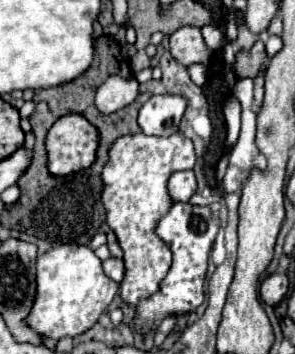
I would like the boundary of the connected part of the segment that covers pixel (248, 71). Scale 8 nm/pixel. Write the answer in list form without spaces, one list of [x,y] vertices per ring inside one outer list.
[[[255,42],[251,46],[249,52],[241,50],[235,56],[235,74],[237,78],[257,78],[259,72],[263,72],[269,64],[269,56],[265,52],[265,44],[263,42]]]

